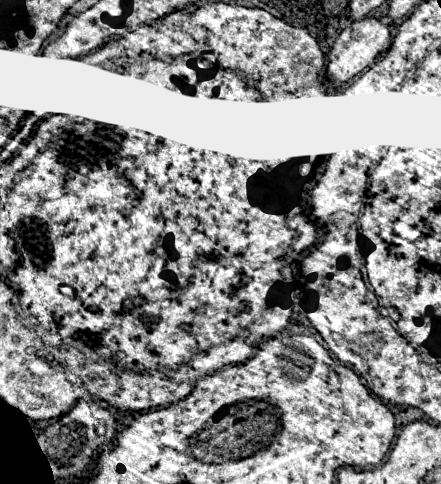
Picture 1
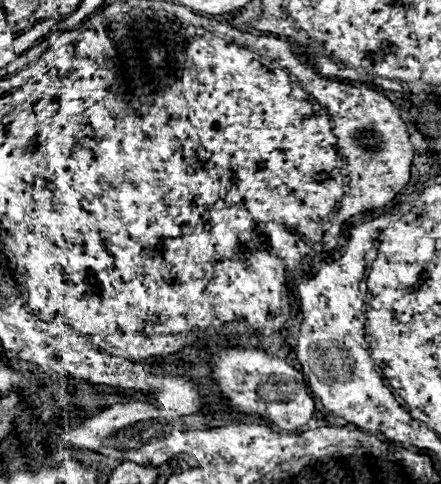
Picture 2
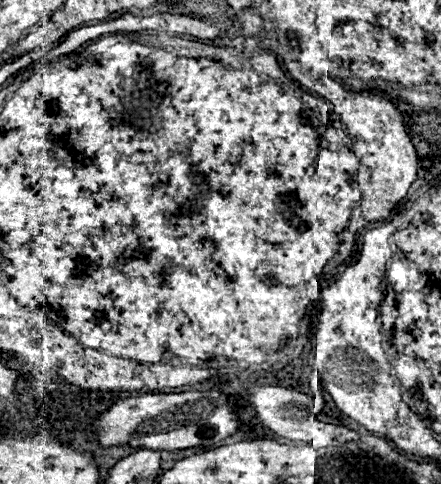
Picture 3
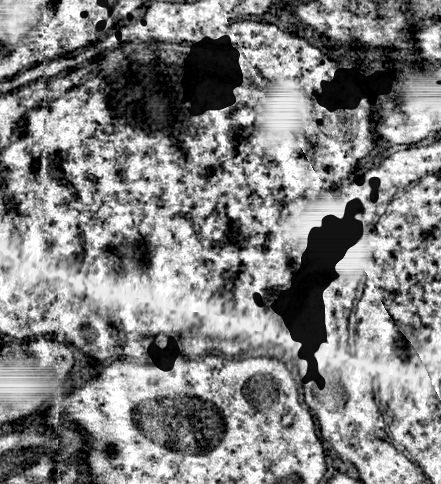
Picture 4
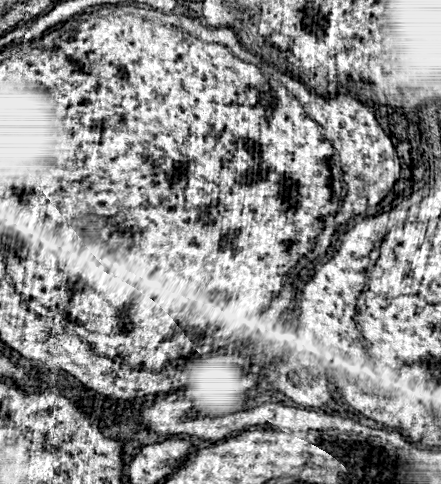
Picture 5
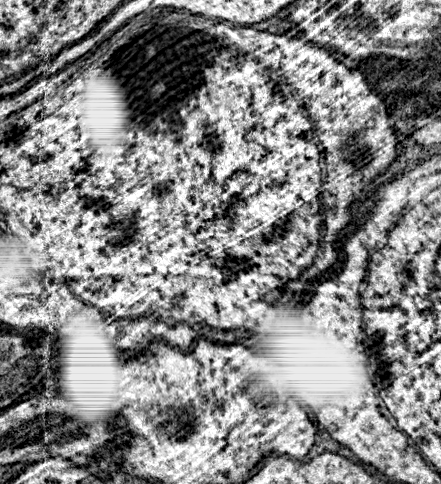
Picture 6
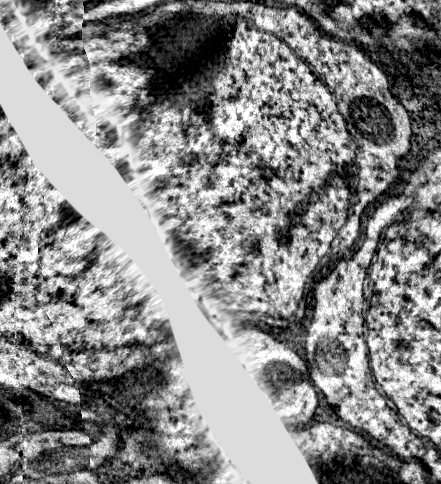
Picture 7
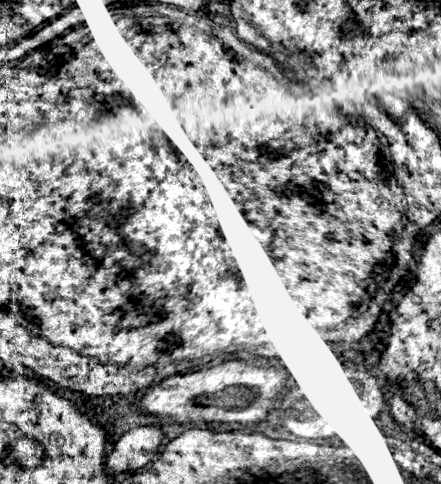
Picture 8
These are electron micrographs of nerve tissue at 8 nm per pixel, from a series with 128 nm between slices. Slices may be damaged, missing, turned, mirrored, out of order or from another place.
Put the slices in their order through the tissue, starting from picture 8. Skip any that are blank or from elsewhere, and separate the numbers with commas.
8, 5, 3, 2, 7, 6, 4, 1

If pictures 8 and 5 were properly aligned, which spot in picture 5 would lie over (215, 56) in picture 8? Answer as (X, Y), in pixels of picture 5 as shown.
(185, 47)

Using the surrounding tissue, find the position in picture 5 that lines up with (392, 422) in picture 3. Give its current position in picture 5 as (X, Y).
(393, 420)

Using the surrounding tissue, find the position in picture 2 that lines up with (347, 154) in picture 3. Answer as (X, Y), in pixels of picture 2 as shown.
(339, 152)

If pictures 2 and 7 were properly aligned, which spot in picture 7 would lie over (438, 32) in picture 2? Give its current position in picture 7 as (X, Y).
(422, 1)

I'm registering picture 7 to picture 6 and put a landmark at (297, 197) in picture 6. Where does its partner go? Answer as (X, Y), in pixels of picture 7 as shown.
(325, 159)

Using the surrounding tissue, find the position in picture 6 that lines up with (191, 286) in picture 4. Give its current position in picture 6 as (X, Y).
(190, 262)

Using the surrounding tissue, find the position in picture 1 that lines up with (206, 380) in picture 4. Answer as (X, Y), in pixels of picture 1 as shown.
(243, 384)

